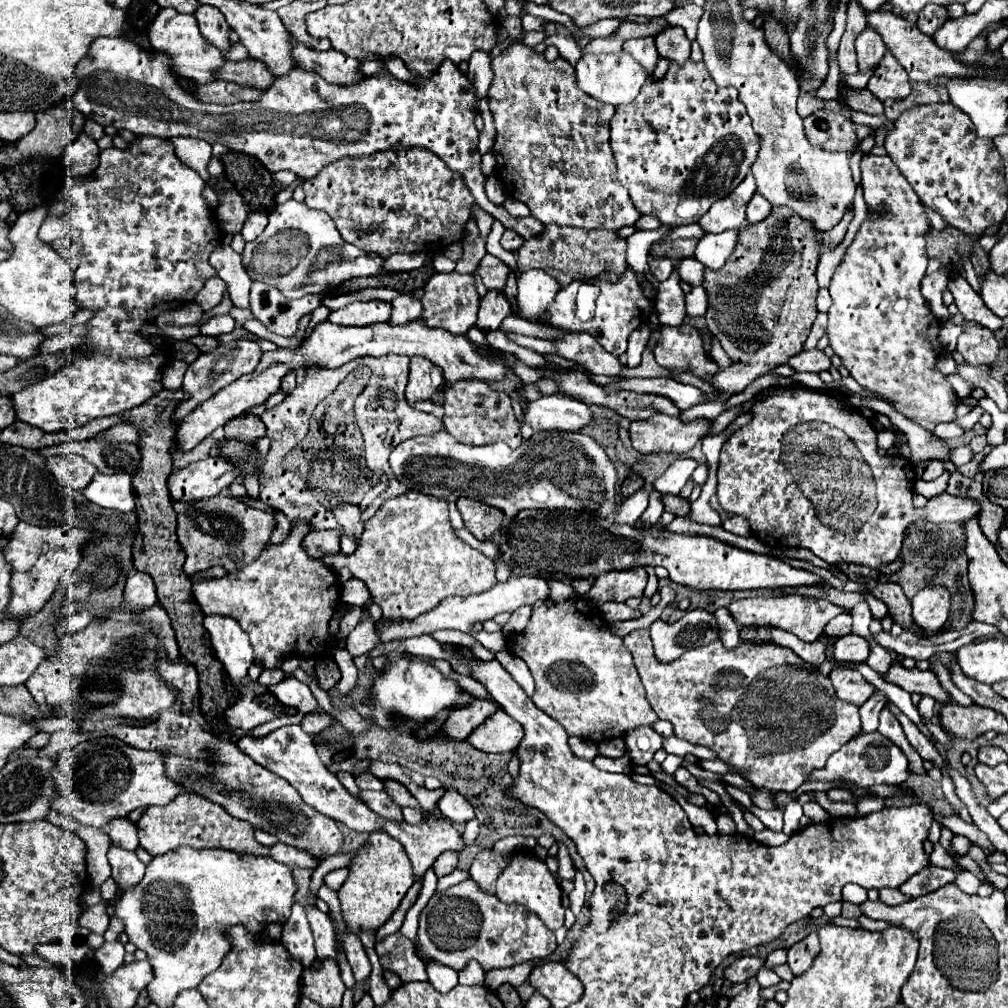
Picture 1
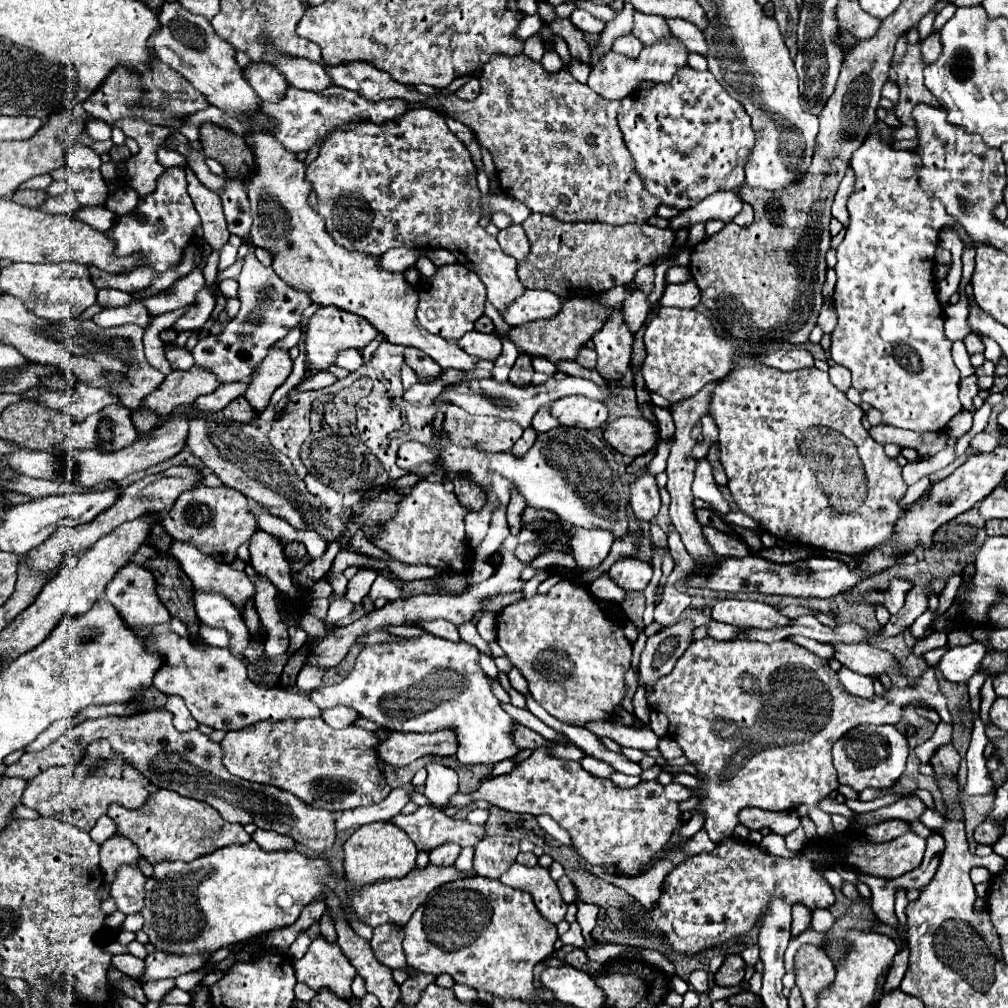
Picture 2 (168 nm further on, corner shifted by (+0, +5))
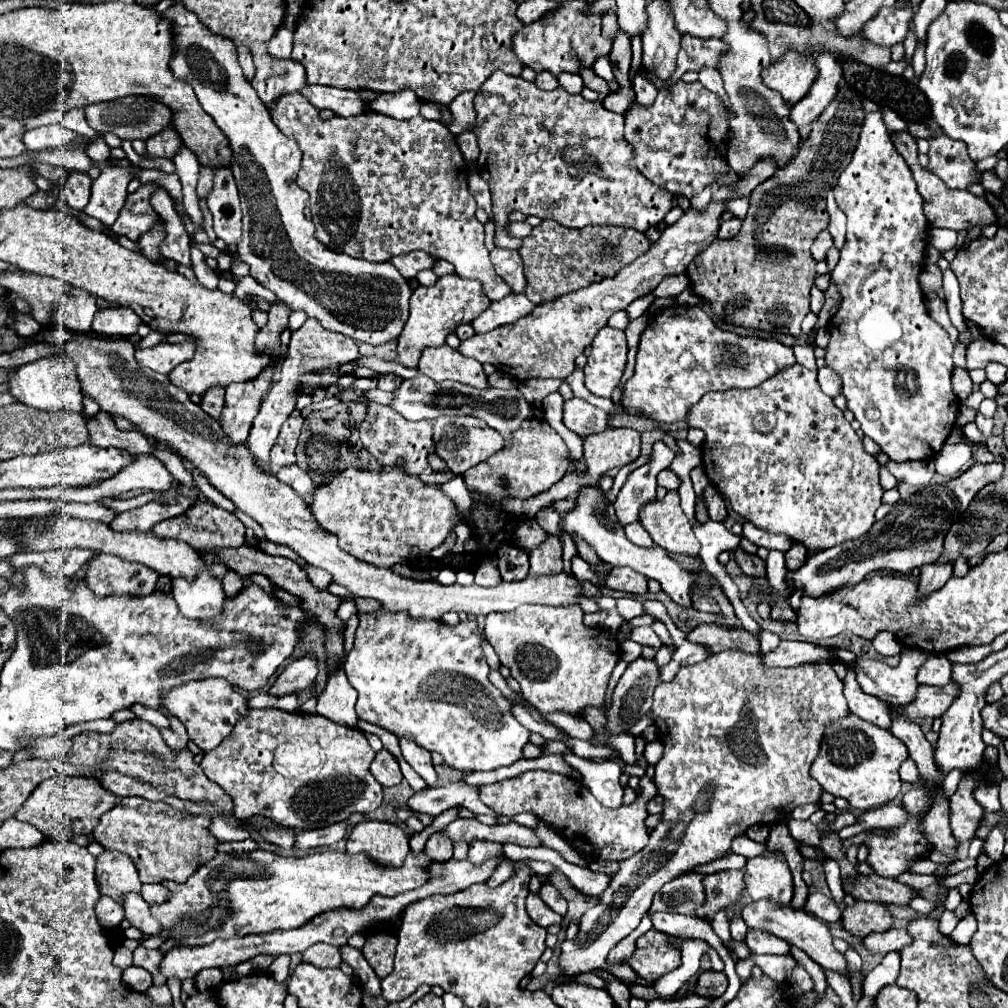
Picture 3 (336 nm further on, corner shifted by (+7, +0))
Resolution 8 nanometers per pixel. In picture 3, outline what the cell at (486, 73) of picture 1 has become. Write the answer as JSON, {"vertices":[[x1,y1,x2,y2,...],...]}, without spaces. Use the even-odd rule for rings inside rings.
{"vertices":[[465,91,465,93,457,95,457,99,453,99,453,103,449,105,449,109,453,113,453,119,455,119,453,127,449,127,449,131,453,135,459,135,459,133,471,129,467,125,473,125,473,121,475,121,473,97,475,97,475,91]]}

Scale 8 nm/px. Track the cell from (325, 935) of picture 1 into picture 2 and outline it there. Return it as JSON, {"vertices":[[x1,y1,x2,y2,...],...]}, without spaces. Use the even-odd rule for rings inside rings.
{"vertices":[[322,936,314,940,308,952,294,962,294,972,298,982,304,982,316,992,328,988,342,1000,352,998,350,984,356,976,356,970,348,958,340,954,340,946,336,946,336,942,330,944]]}

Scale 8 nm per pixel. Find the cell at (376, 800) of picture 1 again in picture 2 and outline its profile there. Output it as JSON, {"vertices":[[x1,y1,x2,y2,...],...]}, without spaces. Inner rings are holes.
{"vertices":[[322,718,264,720,246,726,244,730,228,732,220,742,224,750,222,762,230,774,248,782,276,786,312,808,330,812,382,802,390,794,392,788,388,786,378,760,378,744,376,734,372,732,358,726,334,730],[274,734,280,736,280,746,276,744]]}

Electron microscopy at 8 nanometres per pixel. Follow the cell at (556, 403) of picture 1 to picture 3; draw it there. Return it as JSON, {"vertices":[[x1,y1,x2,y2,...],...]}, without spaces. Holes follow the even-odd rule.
{"vertices":[[573,397,563,405,563,423,567,429,575,431,581,439,585,439,587,435,607,429,607,413,583,399]]}

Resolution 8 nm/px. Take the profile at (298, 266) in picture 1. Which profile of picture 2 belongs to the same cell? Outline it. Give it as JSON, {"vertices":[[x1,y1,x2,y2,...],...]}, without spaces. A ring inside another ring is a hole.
{"vertices":[[392,248,388,254,380,256,380,264,392,272,406,272,408,268,416,266,418,258,424,256,424,250,410,250,410,248]]}

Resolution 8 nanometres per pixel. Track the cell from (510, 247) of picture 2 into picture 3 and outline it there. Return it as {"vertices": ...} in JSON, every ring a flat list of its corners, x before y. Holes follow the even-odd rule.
{"vertices":[[495,247,491,251,491,261,495,265,495,271,511,285,513,293,523,293,525,275,523,275,523,259,519,251]]}

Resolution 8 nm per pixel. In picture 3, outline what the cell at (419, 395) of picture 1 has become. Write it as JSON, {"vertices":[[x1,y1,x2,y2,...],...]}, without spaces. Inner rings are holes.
{"vertices":[[443,275,431,287,419,285,413,291,413,297,410,299,410,314,403,333,399,337,399,347,397,347,399,359,397,361,403,367,417,369,417,361,421,357,423,347,441,347,441,345,445,345,443,339,449,333,453,333,459,327,459,323,471,323,475,317,479,317,489,307,489,303,491,301,481,291,481,283,461,279,457,275]]}

